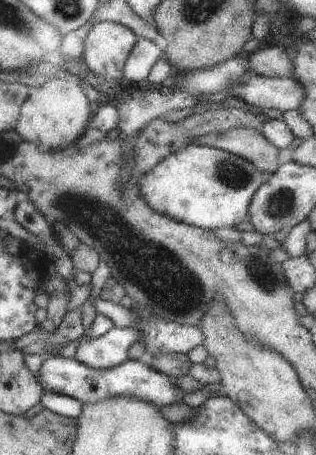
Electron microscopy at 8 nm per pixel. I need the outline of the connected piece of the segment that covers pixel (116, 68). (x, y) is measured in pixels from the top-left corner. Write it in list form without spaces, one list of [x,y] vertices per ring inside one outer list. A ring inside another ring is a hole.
[[[111,21],[98,22],[85,36],[83,60],[97,76],[121,80],[127,60],[139,43],[139,38],[126,25]]]

